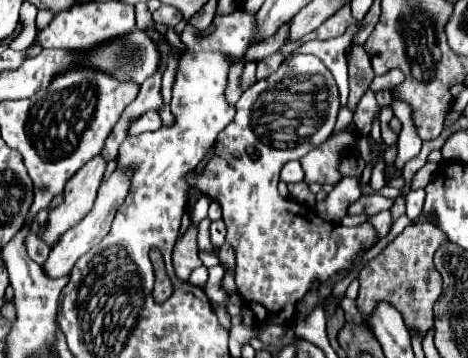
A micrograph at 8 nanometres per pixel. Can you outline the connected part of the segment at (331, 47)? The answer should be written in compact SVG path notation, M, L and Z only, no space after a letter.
M356 23L347 29L347 33L343 37L335 37L335 39L329 39L329 41L307 41L295 51L295 53L313 53L327 67L331 67L331 73L333 73L333 77L337 81L337 87L339 87L339 93L341 93L341 105L345 105L347 97L349 97L345 47L353 43L353 37L360 28L361 23Z

